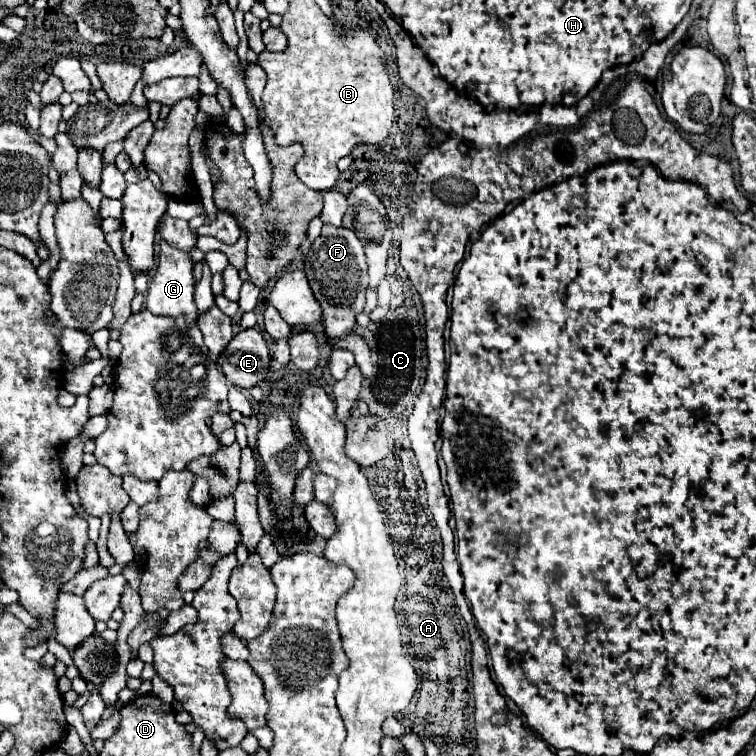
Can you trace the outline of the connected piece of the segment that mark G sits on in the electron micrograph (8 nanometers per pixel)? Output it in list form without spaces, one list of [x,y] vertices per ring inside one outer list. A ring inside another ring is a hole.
[[[160,241],[160,255],[158,255],[156,275],[150,281],[148,297],[146,297],[148,311],[154,313],[154,315],[170,315],[170,317],[186,315],[188,323],[192,323],[198,315],[198,309],[194,305],[194,285],[196,285],[196,279],[192,275],[190,253],[176,249],[172,245],[168,245],[166,241]]]

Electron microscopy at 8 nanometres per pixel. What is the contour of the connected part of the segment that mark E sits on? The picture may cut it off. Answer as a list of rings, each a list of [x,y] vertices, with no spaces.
[[[258,329],[240,331],[224,349],[218,365],[226,379],[242,389],[270,381],[270,351]]]

